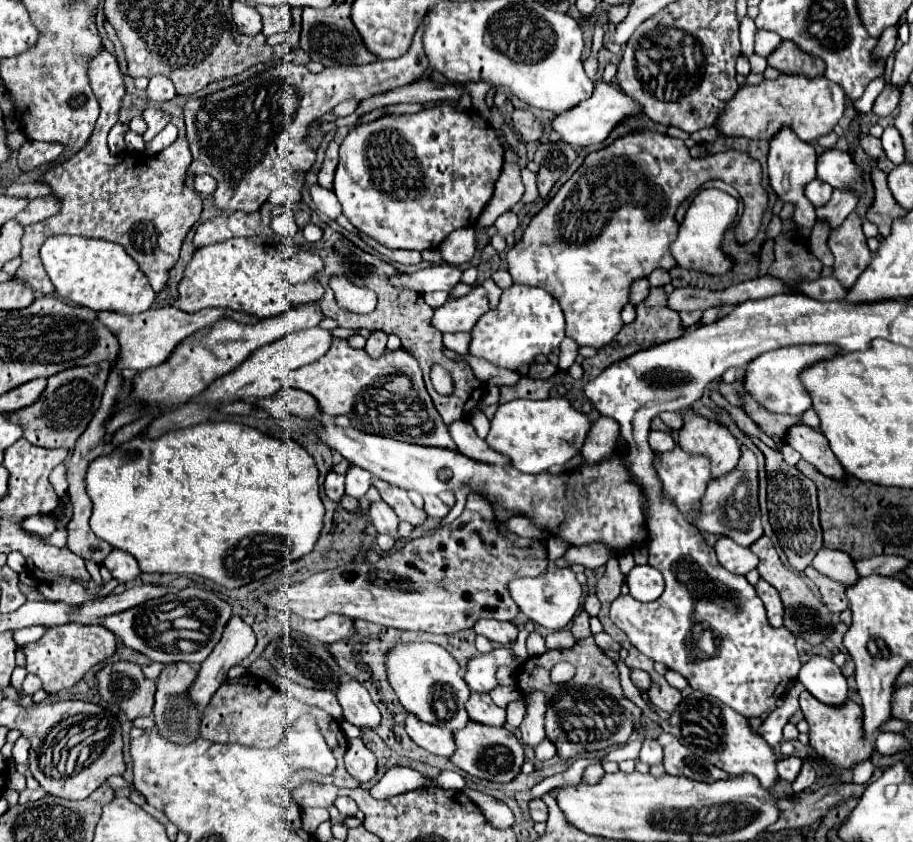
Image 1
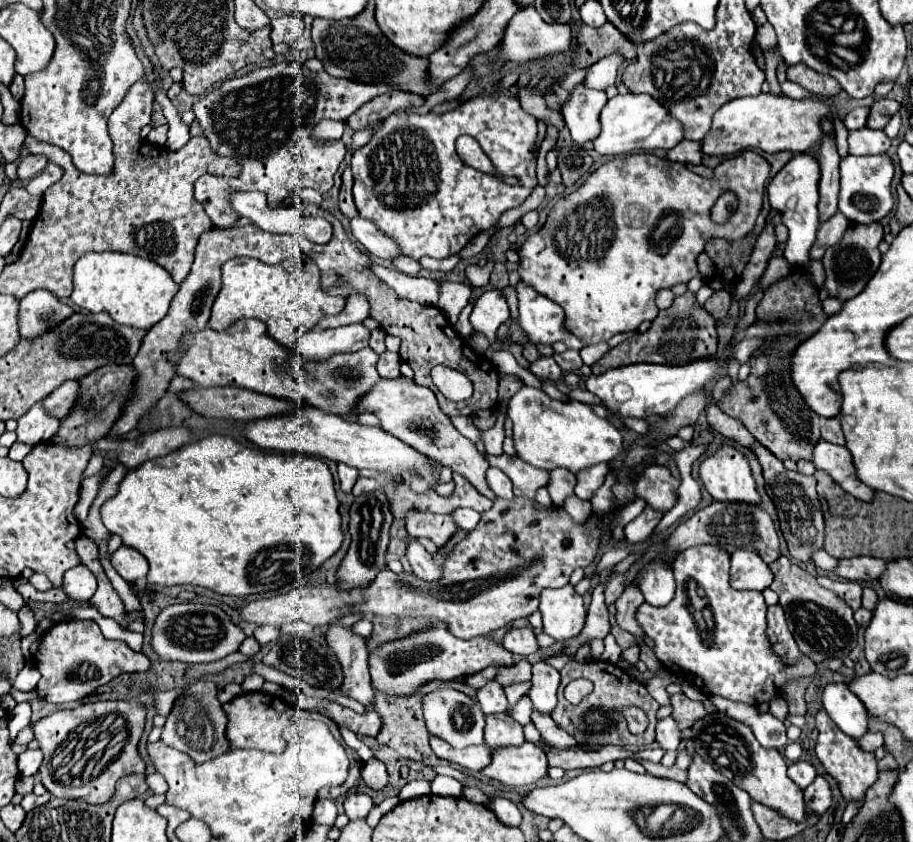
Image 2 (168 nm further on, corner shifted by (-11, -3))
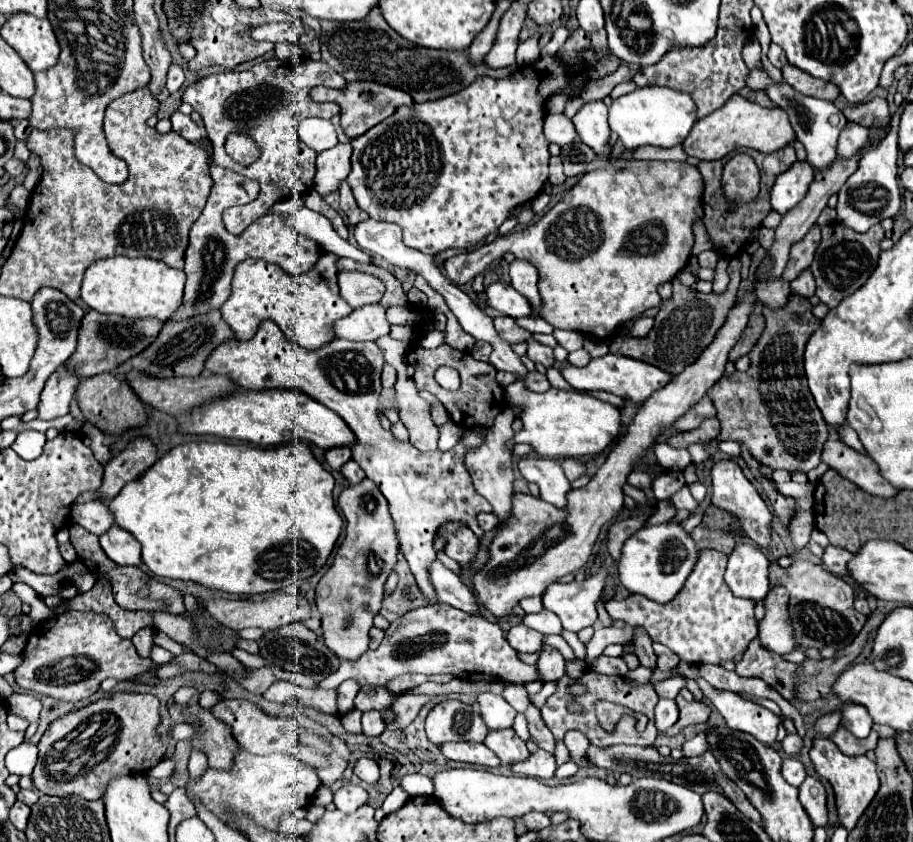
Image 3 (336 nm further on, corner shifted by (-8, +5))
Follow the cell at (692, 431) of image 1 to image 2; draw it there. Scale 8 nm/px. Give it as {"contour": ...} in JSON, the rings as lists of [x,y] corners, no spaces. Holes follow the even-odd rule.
{"contour":[[[723,446],[717,454],[709,456],[701,464],[699,476],[713,500],[761,504],[747,458],[731,446]]]}

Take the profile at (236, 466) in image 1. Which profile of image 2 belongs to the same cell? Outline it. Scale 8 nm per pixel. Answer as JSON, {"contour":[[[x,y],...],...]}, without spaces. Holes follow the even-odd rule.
{"contour":[[[209,436],[199,442],[187,444],[165,458],[155,458],[139,466],[137,470],[131,470],[121,486],[119,494],[111,500],[107,500],[101,508],[101,518],[105,528],[111,534],[119,534],[123,538],[123,544],[139,550],[147,562],[149,562],[149,574],[147,582],[149,584],[159,584],[159,586],[175,586],[175,584],[193,584],[193,586],[203,586],[209,588],[217,594],[227,594],[227,596],[249,596],[249,594],[261,594],[269,590],[279,590],[313,570],[317,570],[327,558],[331,558],[341,542],[343,542],[343,532],[341,532],[341,516],[339,516],[339,501],[333,494],[333,476],[327,468],[325,462],[321,462],[315,456],[305,456],[305,454],[295,454],[295,452],[261,452],[261,450],[251,450],[247,446],[237,444],[233,438],[227,436]]]}

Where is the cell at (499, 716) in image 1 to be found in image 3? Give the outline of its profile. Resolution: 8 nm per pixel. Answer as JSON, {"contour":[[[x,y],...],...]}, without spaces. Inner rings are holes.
{"contour":[[[488,730],[484,744],[492,752],[496,752],[496,756],[502,760],[502,764],[512,764],[512,762],[524,760],[530,754],[524,740],[520,740],[514,730]]]}

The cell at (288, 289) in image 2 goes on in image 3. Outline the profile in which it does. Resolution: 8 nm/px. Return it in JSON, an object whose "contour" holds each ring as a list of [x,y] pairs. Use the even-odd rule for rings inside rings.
{"contour":[[[322,254],[308,272],[294,276],[276,264],[248,258],[236,266],[232,278],[232,294],[220,306],[220,314],[240,340],[252,338],[252,334],[256,334],[256,326],[268,318],[276,322],[284,336],[294,340],[298,346],[306,350],[320,348],[332,340],[332,322],[352,312],[352,308],[340,298],[336,282],[338,270],[334,262],[336,254]]]}

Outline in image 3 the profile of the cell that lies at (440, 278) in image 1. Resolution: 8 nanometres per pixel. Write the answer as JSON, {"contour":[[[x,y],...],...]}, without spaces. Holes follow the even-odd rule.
{"contour":[[[296,198],[278,200],[270,208],[270,212],[282,216],[288,226],[292,226],[296,232],[308,236],[310,240],[314,240],[324,252],[332,252],[336,256],[346,256],[360,264],[374,264],[370,254],[352,246],[348,240],[342,240],[324,214],[314,212],[306,206],[296,206],[296,202],[302,202],[302,200],[296,200]]]}

